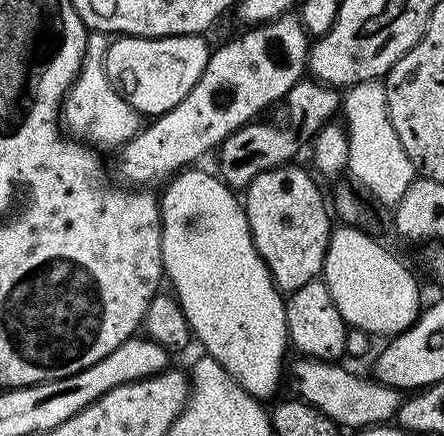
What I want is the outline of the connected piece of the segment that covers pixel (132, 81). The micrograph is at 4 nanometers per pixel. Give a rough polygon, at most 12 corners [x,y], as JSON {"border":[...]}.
{"border":[[124,35],[110,85],[143,117],[192,93],[212,47],[202,35]]}

